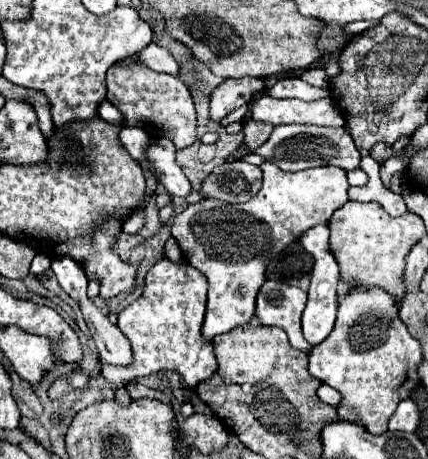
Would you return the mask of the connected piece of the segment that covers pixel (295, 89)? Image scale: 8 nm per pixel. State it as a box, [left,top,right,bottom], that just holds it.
[267,77,327,101]

